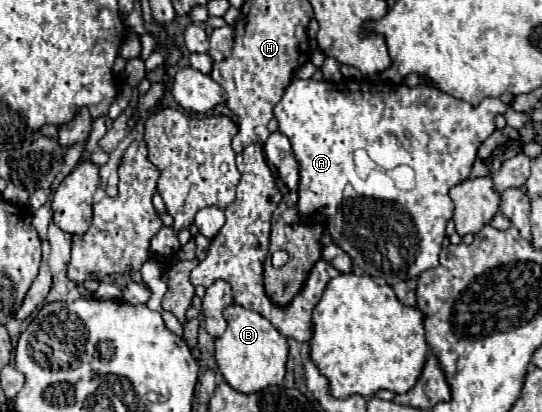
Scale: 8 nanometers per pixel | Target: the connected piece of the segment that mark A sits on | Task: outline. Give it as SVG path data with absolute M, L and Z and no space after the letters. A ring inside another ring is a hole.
M296 78L284 92L282 100L276 104L274 108L274 116L280 124L280 132L286 134L292 142L292 150L296 154L296 160L300 164L300 184L298 184L298 194L300 194L300 200L298 200L298 212L302 216L314 216L314 214L320 214L324 216L326 220L326 234L330 234L334 238L334 242L346 250L354 262L354 270L360 270L364 268L364 274L370 274L372 278L380 278L384 280L386 284L394 286L402 280L408 280L408 278L418 278L420 272L428 270L428 268L434 268L438 266L438 254L440 254L440 248L442 248L442 240L444 240L444 228L446 228L446 222L452 218L452 210L454 210L454 204L448 196L448 190L452 186L456 186L458 182L464 182L468 176L470 176L470 170L472 170L472 162L476 158L476 152L478 152L478 146L480 142L484 142L492 132L494 132L494 114L504 114L506 112L506 104L500 100L500 98L484 98L478 106L470 106L468 102L462 102L454 96L448 96L448 94L442 94L438 88L432 88L432 86L416 86L416 88L408 88L406 84L376 84L376 82L368 82L368 80L344 80L344 82L316 82L316 80L300 80ZM370 144L386 144L388 152L384 154L384 162L380 164L382 168L396 168L400 164L408 164L414 174L416 174L416 186L414 190L394 190L392 194L384 194L384 196L376 196L376 194L370 194L370 188L362 190L362 192L354 192L354 194L348 194L348 198L344 196L344 190L346 190L346 184L350 182L350 168L354 168L354 152L358 148L366 150L368 156L370 156Z

